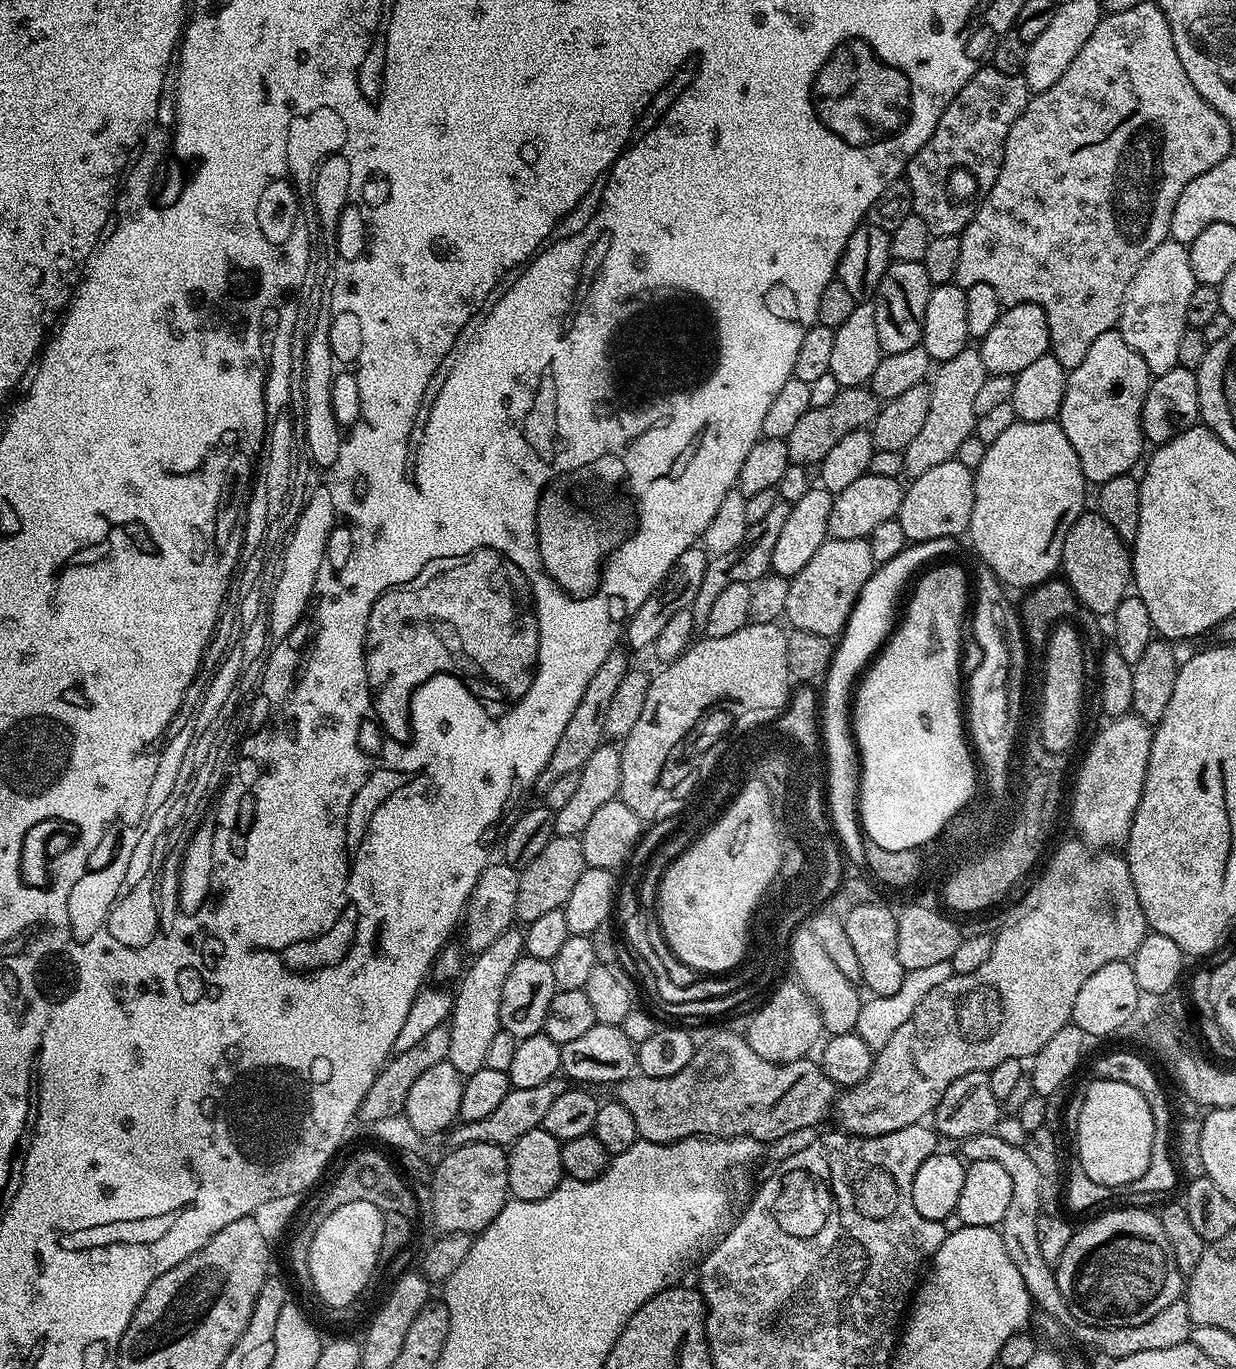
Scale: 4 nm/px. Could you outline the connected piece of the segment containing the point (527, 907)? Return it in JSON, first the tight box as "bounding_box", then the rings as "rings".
{"bounding_box":[514,836,585,926],"rings":[[[553,836],[550,842],[546,842],[546,847],[538,853],[538,858],[534,858],[534,862],[519,869],[518,898],[514,898],[516,920],[526,926],[534,922],[534,918],[547,914],[550,910],[563,908],[578,878],[582,878],[585,867],[579,836]]]}

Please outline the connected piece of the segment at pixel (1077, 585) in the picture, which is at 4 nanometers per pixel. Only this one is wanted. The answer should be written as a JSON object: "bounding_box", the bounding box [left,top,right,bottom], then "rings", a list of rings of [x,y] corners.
{"bounding_box":[1060,511,1132,618],"rings":[[[1099,511],[1081,512],[1074,526],[1070,526],[1062,542],[1060,568],[1063,579],[1072,587],[1077,601],[1104,618],[1111,617],[1118,602],[1129,595],[1132,584],[1132,554],[1129,545],[1116,533],[1114,526],[1110,526],[1110,522],[1100,516]]]}

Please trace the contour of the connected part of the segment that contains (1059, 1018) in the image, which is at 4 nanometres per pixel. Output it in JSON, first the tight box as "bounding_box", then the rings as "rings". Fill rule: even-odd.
{"bounding_box":[834,843,1150,1136],"rings":[[[1082,843],[1078,848],[1076,848],[1076,844],[1068,844],[1068,848],[1060,848],[1060,856],[1056,856],[1056,860],[1052,860],[1052,868],[1048,868],[1048,876],[1044,876],[1044,880],[1040,880],[1040,884],[1036,884],[1036,892],[1025,891],[1021,895],[1021,900],[1013,906],[1012,913],[1005,918],[1000,933],[995,933],[990,958],[986,958],[986,962],[982,962],[982,966],[978,966],[978,970],[974,970],[971,974],[962,974],[961,976],[953,974],[946,979],[946,982],[942,982],[940,986],[935,986],[934,990],[930,990],[922,998],[917,1009],[910,1014],[910,1018],[906,1019],[906,1022],[903,1022],[902,1026],[894,1031],[893,1037],[875,1053],[869,1072],[853,1088],[839,1093],[834,1104],[834,1116],[840,1119],[839,1127],[843,1131],[853,1136],[881,1136],[890,1134],[894,1130],[902,1130],[911,1124],[921,1123],[925,1118],[931,1117],[935,1113],[936,1107],[940,1105],[942,1094],[946,1094],[946,1090],[950,1090],[950,1086],[954,1082],[958,1082],[958,1078],[971,1072],[989,1073],[994,1066],[998,1066],[998,1062],[1006,1062],[1006,1058],[1027,1061],[1035,1056],[1038,1050],[1042,1050],[1042,1046],[1046,1046],[1046,1042],[1050,1042],[1050,1038],[1054,1038],[1054,1034],[1058,1034],[1058,1030],[1062,1030],[1062,1026],[1069,1024],[1074,1010],[1074,998],[1078,998],[1078,990],[1082,990],[1086,978],[1090,978],[1090,974],[1094,974],[1094,970],[1106,966],[1106,962],[1131,961],[1132,957],[1136,955],[1138,946],[1142,946],[1144,939],[1150,935],[1150,929],[1146,922],[1146,914],[1142,914],[1142,902],[1138,902],[1138,890],[1134,890],[1134,878],[1130,878],[1128,861],[1121,853],[1119,856],[1116,852],[1119,851],[1090,850],[1085,843]],[[1052,872],[1064,872],[1064,876],[1056,876],[1056,880],[1052,880]]]}

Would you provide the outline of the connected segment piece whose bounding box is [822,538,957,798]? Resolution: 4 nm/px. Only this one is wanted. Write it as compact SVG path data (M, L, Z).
M952 538L909 543L908 547L902 550L902 554L898 554L898 558L890 558L890 562L879 565L866 582L866 586L862 586L862 594L835 645L832 665L828 667L828 675L822 684L824 685L824 692L822 688L822 744L826 749L826 756L828 752L829 797L835 798L843 795L848 792L848 788L852 788L852 779L855 778L852 774L852 763L857 759L848 756L848 739L853 737L850 731L850 701L854 696L854 685L861 673L865 671L866 665L879 653L893 631L892 615L896 612L896 599L899 598L904 583L908 579L909 581L913 579L912 571L919 564L927 565L937 558L947 557L944 555L954 551L956 544L957 541Z

